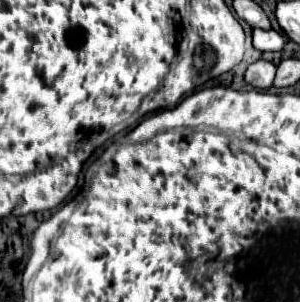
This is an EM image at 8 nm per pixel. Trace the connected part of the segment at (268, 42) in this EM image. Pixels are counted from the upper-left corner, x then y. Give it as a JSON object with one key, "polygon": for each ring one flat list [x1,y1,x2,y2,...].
{"polygon":[[253,30,253,48,259,52,277,52,283,48,283,38,275,30]]}

